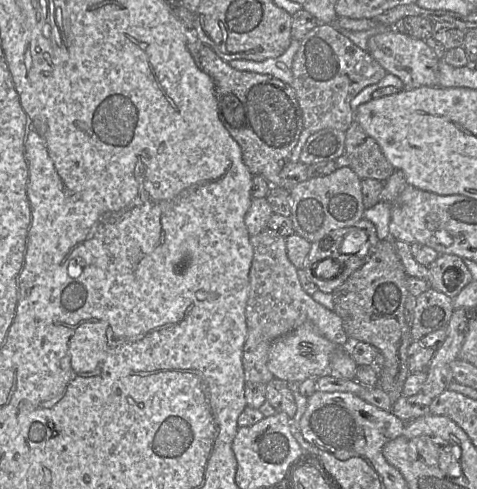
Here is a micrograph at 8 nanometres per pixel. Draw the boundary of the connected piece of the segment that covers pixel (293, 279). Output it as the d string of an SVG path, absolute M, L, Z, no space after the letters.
M269 228L250 236L253 259L249 272L250 290L246 306L247 338L243 347L243 367L246 383L268 384L275 377L268 369L268 355L271 344L278 338L294 331L305 322L311 322L319 333L337 346L349 346L351 341L346 334L341 318L332 310L317 303L302 288L296 267L287 256L286 238Z

